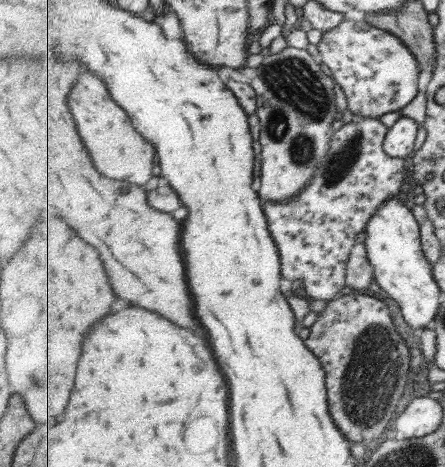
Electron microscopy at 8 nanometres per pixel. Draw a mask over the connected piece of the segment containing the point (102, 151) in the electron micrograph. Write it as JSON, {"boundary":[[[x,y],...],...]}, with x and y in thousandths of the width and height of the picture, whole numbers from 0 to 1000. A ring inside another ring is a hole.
{"boundary":[[[191,150],[180,156],[180,167],[155,203],[155,229],[164,231],[173,274],[200,317],[209,349],[218,351],[222,368],[254,385],[276,385],[319,400],[344,381],[348,360],[351,310],[335,304],[315,283],[308,283],[288,240],[249,210],[243,182],[227,163]]]}

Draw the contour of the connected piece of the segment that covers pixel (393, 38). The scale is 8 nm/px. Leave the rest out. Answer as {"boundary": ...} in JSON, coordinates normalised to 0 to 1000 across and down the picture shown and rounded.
{"boundary":[[[773,41],[762,56],[726,71],[712,101],[717,107],[715,128],[744,150],[746,165],[773,195],[782,233],[798,251],[847,255],[874,240],[901,240],[944,199],[942,161],[948,154],[926,105],[908,92],[906,84],[870,64],[845,60],[825,43],[796,47]]]}

